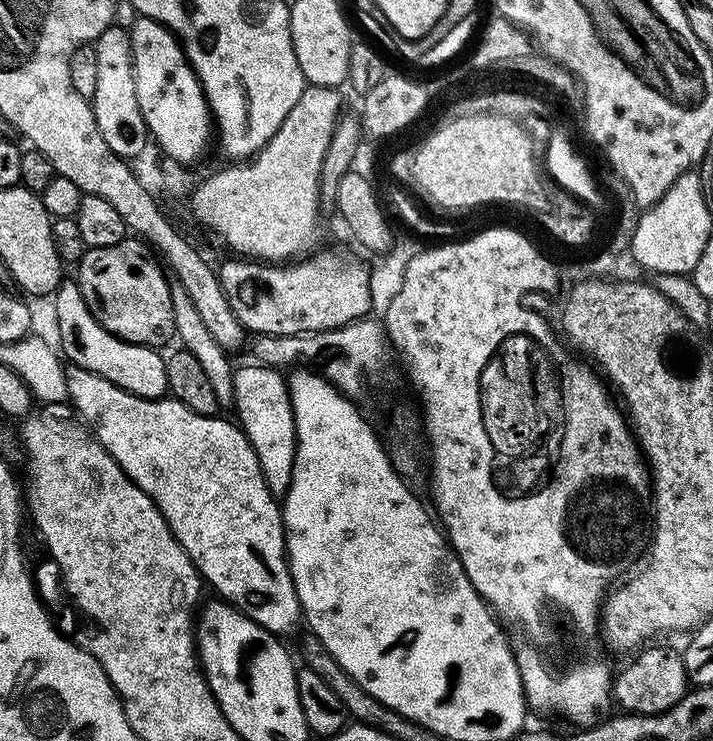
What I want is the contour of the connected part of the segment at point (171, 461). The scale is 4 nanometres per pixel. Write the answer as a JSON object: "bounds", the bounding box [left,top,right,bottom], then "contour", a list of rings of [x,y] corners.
{"bounds":[64,363,301,634],"contour":[[[69,363],[65,367],[64,373],[66,374],[68,400],[74,409],[75,415],[88,425],[92,435],[96,437],[96,441],[109,452],[114,458],[114,462],[118,462],[120,469],[156,503],[158,510],[166,518],[174,538],[178,538],[182,550],[186,550],[186,554],[194,562],[196,569],[200,571],[201,577],[207,583],[208,580],[212,583],[213,590],[220,595],[217,597],[223,598],[232,607],[237,608],[243,616],[248,616],[259,628],[265,628],[273,634],[288,632],[296,623],[301,623],[300,603],[298,602],[298,594],[294,590],[292,575],[288,569],[288,553],[284,546],[284,514],[277,497],[273,496],[272,491],[266,486],[266,478],[262,474],[258,458],[254,454],[246,434],[240,429],[239,423],[233,422],[231,419],[229,419],[230,421],[223,420],[223,415],[220,414],[203,416],[194,410],[190,410],[182,401],[175,398],[147,400],[141,396],[135,396],[118,386],[114,386],[114,382],[110,382],[106,378],[102,378],[77,364]]]}

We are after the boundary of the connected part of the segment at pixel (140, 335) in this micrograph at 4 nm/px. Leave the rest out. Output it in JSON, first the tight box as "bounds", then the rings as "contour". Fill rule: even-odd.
{"bounds":[74,238,176,346],"contour":[[[126,238],[122,243],[114,246],[88,248],[79,264],[75,265],[74,279],[76,285],[82,290],[82,298],[90,314],[94,314],[96,321],[106,330],[110,330],[110,334],[131,344],[161,346],[160,344],[166,343],[168,339],[173,339],[176,323],[174,306],[168,289],[168,276],[162,264],[160,269],[159,263],[161,264],[161,261],[154,255],[153,249],[143,240]]]}

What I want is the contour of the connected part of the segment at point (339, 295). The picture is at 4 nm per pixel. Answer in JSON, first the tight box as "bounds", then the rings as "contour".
{"bounds":[219,251,373,336],"contour":[[[324,251],[287,266],[247,258],[231,258],[219,265],[220,286],[249,333],[306,336],[313,332],[332,332],[365,319],[373,311],[369,265],[348,252]]]}

